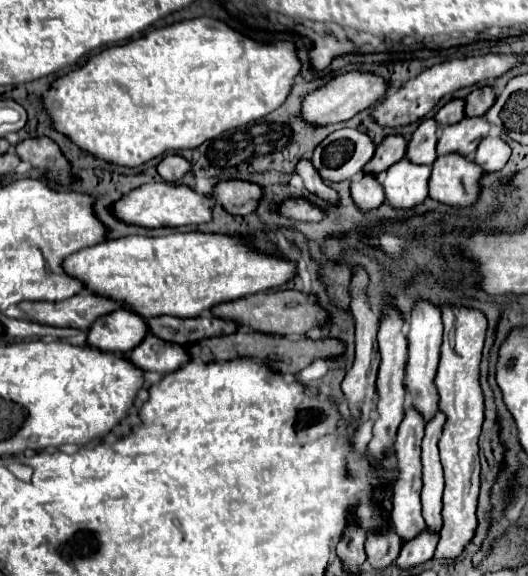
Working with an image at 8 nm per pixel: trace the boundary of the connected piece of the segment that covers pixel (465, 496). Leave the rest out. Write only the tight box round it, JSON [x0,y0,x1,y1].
[435,307,487,559]

